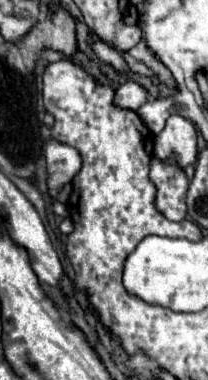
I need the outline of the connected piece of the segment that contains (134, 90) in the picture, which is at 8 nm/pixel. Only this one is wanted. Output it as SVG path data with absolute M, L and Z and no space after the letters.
M127 80L115 92L115 104L119 104L121 108L137 110L145 102L147 102L147 90L141 84L137 84L135 80Z

